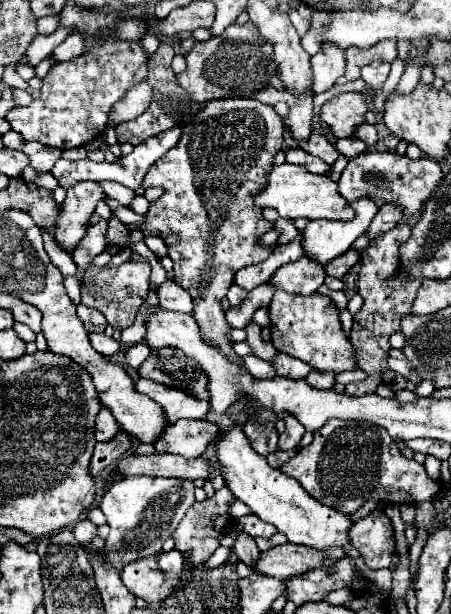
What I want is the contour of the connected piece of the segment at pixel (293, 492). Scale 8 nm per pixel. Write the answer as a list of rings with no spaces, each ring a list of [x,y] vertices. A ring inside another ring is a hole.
[[[234,427],[232,431],[224,433],[222,439],[218,439],[218,459],[224,465],[224,481],[234,497],[246,503],[262,521],[272,523],[288,537],[290,543],[316,549],[340,547],[348,543],[348,529],[352,525],[348,515],[338,513],[332,507],[318,503],[316,499],[310,499],[300,483],[294,483],[294,479],[290,479],[280,469],[270,467],[268,461],[250,447],[250,441],[240,427]]]

